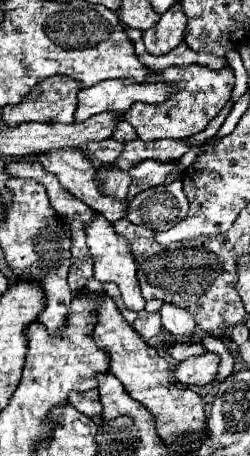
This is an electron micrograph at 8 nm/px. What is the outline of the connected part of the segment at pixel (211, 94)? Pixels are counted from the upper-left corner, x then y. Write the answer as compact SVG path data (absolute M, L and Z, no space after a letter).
M190 64L186 68L170 66L158 74L170 88L172 94L162 104L132 104L122 118L136 130L138 138L144 142L162 140L162 138L186 138L202 132L208 122L226 106L230 100L232 88L234 88L234 72L230 66L224 66L220 70L210 70L200 64Z

